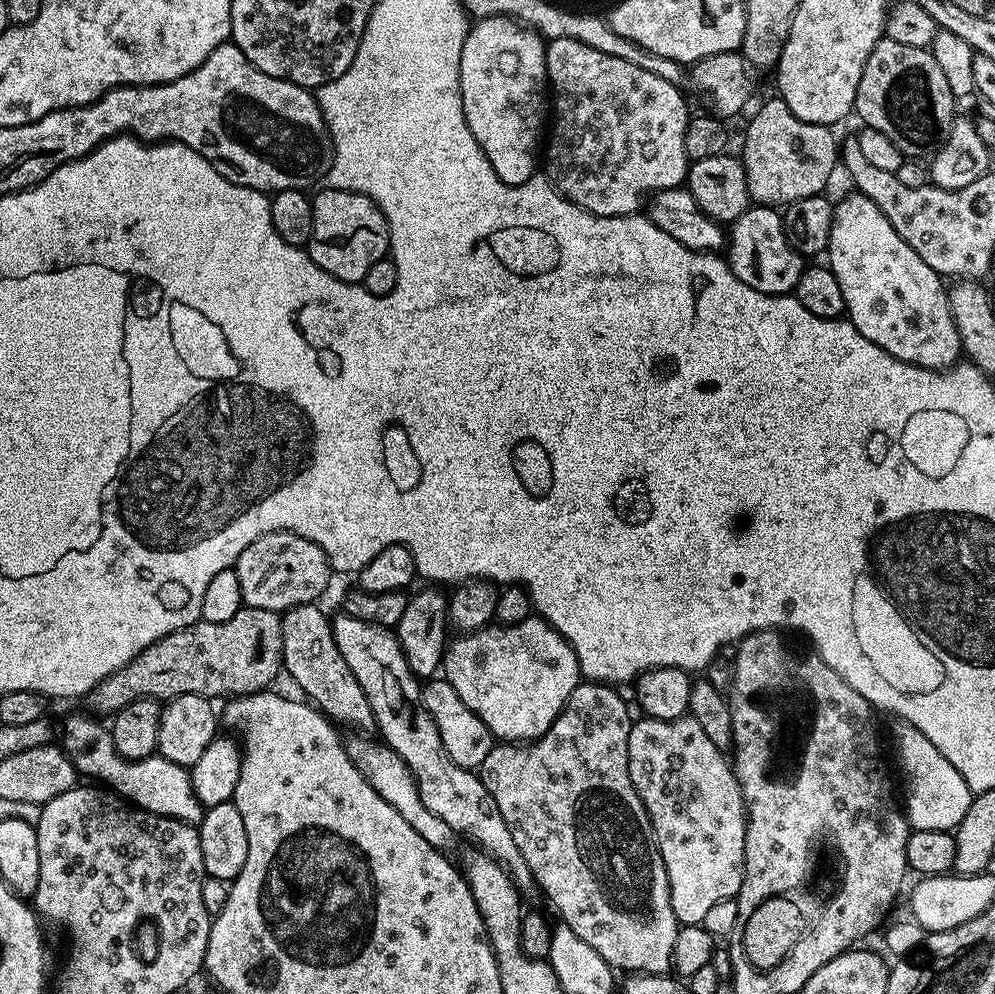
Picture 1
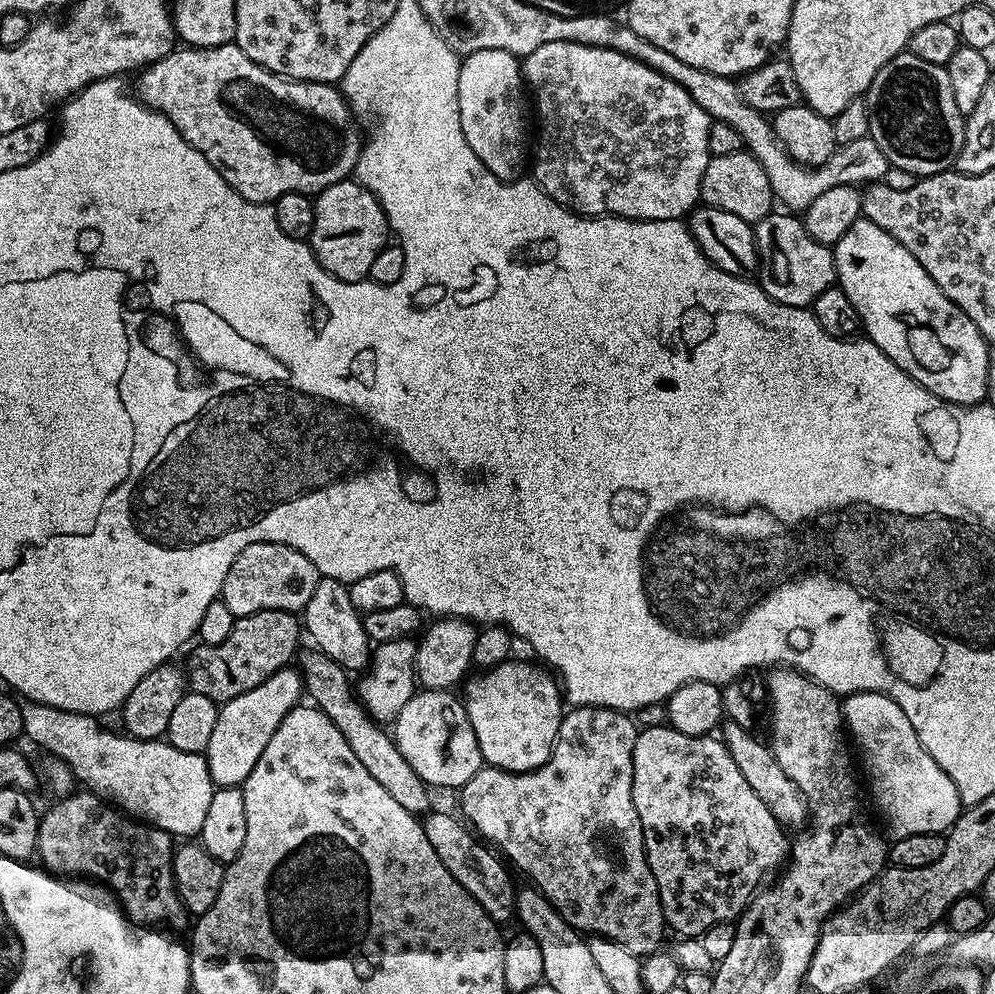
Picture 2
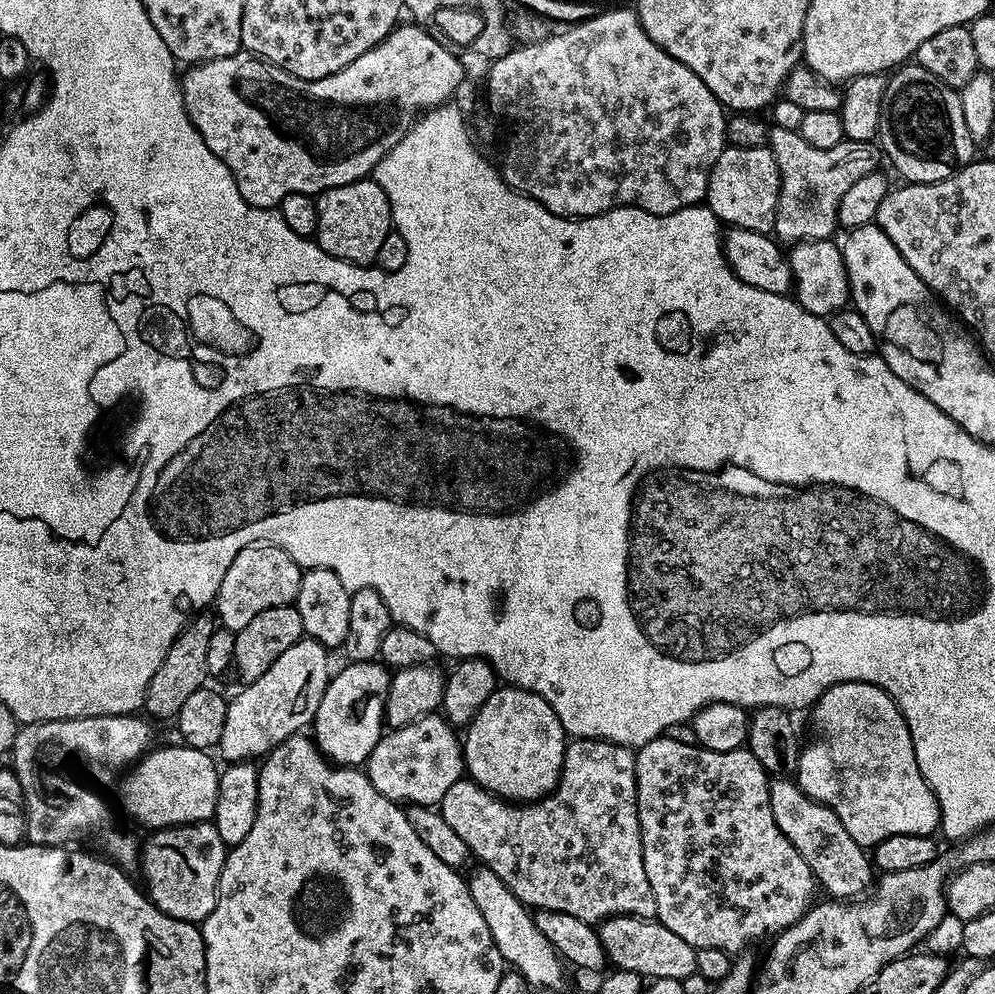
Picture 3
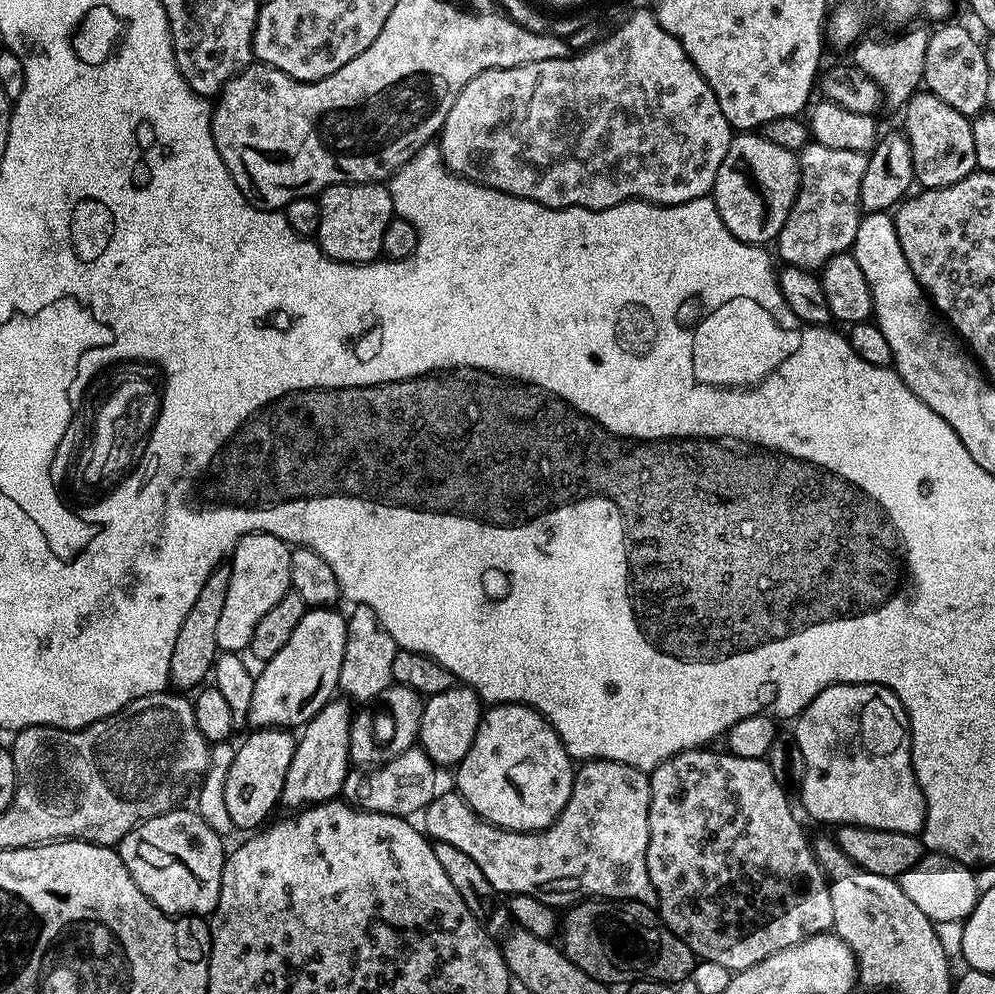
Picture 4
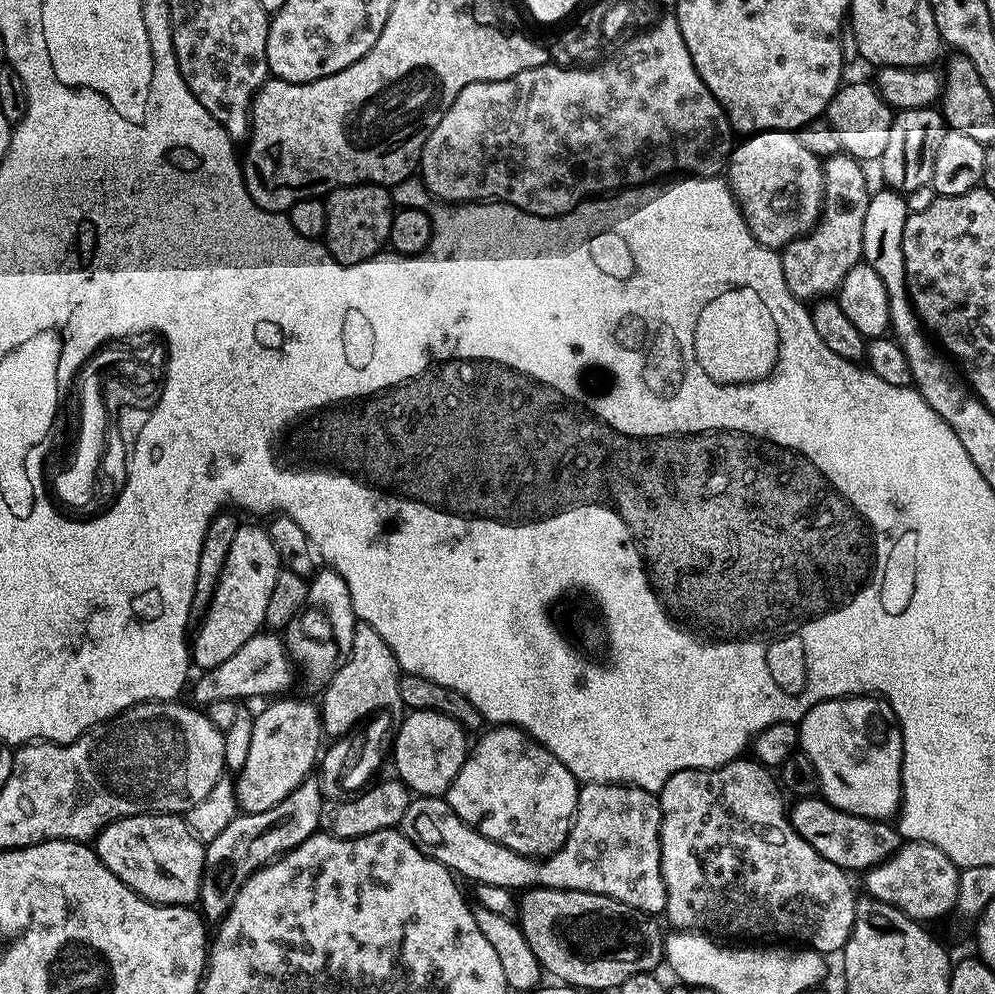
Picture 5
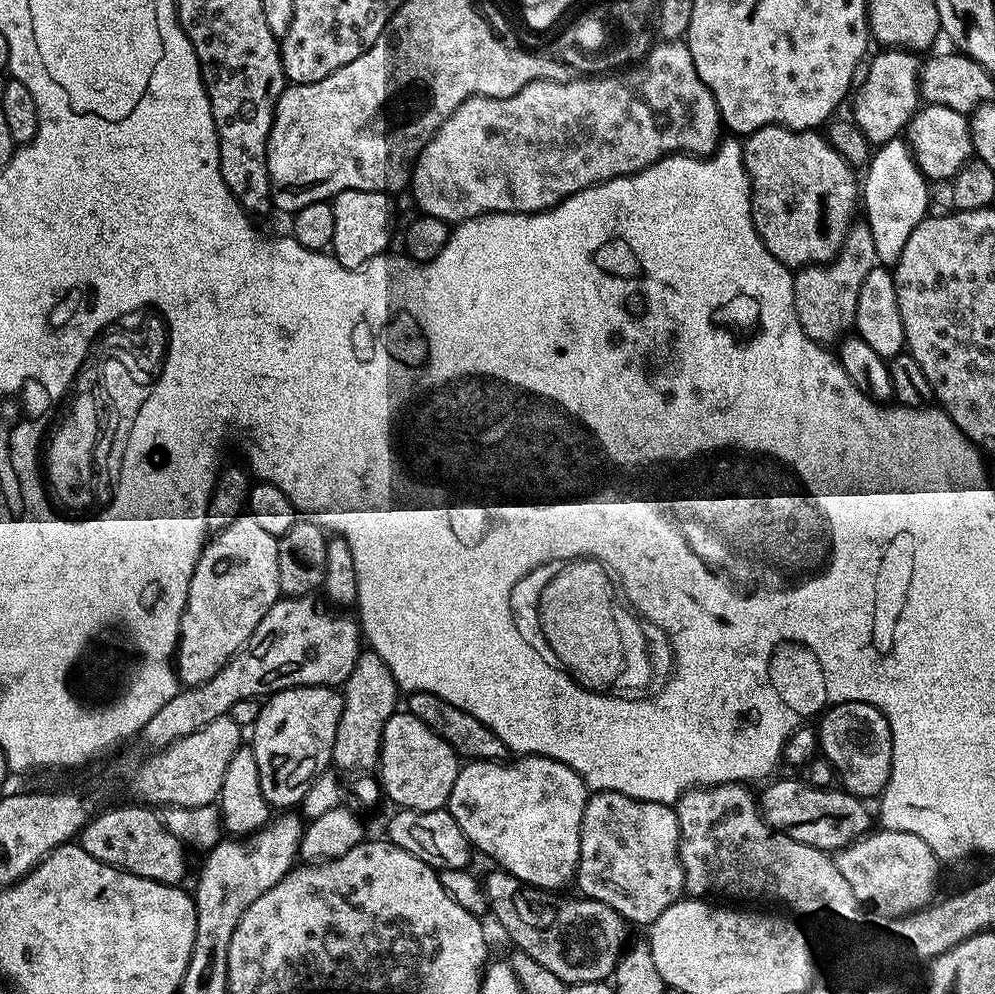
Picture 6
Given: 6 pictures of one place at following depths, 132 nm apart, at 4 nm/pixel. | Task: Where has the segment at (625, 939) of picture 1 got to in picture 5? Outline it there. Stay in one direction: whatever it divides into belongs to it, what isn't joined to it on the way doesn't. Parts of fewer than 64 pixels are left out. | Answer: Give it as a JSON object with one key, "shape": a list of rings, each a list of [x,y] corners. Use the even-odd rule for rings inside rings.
{"shape":[[[584,784],[580,788],[580,793],[576,799],[576,816],[572,820],[572,829],[566,838],[566,842],[553,856],[545,856],[543,858],[523,856],[498,842],[494,842],[490,838],[486,838],[482,834],[478,834],[478,830],[474,830],[466,822],[462,822],[462,818],[458,818],[458,814],[454,814],[454,810],[448,805],[444,796],[416,796],[413,798],[410,806],[406,806],[406,814],[398,828],[399,831],[404,833],[404,837],[407,840],[414,842],[414,846],[418,846],[418,850],[422,850],[427,856],[434,858],[439,864],[449,868],[457,877],[463,878],[465,876],[466,879],[472,880],[471,882],[476,884],[502,886],[513,890],[563,888],[566,891],[586,891],[590,894],[605,895],[606,898],[616,899],[620,903],[625,903],[628,907],[634,907],[647,914],[663,913],[666,906],[666,882],[662,882],[662,858],[660,857],[660,802],[657,793],[647,792],[641,788],[633,788],[631,784]]]}

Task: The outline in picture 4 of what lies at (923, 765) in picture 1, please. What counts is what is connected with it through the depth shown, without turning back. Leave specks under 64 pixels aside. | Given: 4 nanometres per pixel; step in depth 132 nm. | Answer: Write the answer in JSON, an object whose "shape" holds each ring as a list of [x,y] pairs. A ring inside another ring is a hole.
{"shape":[[[835,684],[819,692],[804,711],[795,717],[794,735],[798,742],[798,750],[802,750],[802,758],[806,761],[806,774],[802,778],[798,789],[798,797],[804,803],[804,808],[816,820],[831,826],[853,824],[859,828],[873,828],[874,830],[898,830],[902,834],[920,834],[924,830],[924,795],[916,781],[912,769],[912,733],[908,730],[908,715],[904,712],[902,702],[881,684]]]}

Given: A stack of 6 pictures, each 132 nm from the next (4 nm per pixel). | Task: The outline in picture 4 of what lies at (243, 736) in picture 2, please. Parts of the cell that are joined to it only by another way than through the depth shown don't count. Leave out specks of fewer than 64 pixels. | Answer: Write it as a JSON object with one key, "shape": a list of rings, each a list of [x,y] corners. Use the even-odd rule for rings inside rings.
{"shape":[[[309,607],[305,611],[302,622],[298,622],[294,634],[286,641],[286,646],[274,654],[263,665],[264,668],[256,676],[254,686],[254,698],[250,698],[250,710],[248,711],[248,724],[253,729],[258,728],[286,728],[289,730],[299,729],[326,706],[328,700],[337,695],[340,683],[340,667],[342,666],[342,654],[346,650],[346,626],[348,621],[345,613],[335,612],[336,608]]]}

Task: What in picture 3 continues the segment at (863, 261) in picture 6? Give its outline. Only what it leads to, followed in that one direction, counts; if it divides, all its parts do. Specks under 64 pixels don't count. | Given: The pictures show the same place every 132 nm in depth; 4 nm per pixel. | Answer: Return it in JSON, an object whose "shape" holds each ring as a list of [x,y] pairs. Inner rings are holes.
{"shape":[[[769,127],[767,147],[772,149],[780,171],[780,205],[776,211],[774,229],[777,241],[791,246],[800,244],[803,240],[827,240],[833,235],[832,231],[837,231],[838,202],[842,202],[842,194],[846,194],[846,190],[850,190],[850,186],[858,182],[858,178],[877,171],[876,159],[881,159],[882,152],[875,143],[868,143],[872,142],[864,138],[846,138],[838,146],[819,148],[810,146],[810,142],[806,142],[806,138],[802,138],[795,127]]]}

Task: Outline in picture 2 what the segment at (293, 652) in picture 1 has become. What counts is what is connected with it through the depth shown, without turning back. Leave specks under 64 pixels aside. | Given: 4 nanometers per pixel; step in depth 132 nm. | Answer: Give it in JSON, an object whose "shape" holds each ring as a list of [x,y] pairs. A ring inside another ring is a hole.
{"shape":[[[310,650],[302,656],[299,657],[301,660],[300,664],[298,660],[298,668],[302,673],[307,695],[312,695],[311,703],[324,712],[326,718],[330,718],[330,722],[338,726],[338,730],[342,730],[342,738],[346,738],[350,750],[354,750],[354,758],[358,758],[358,762],[366,766],[366,774],[375,778],[389,792],[390,798],[394,798],[394,802],[402,806],[402,810],[413,814],[427,813],[433,807],[432,800],[428,797],[428,785],[414,774],[410,764],[402,758],[395,739],[389,733],[387,736],[384,733],[387,731],[364,710],[364,705],[354,691],[353,681],[348,681],[349,673],[317,650]]]}

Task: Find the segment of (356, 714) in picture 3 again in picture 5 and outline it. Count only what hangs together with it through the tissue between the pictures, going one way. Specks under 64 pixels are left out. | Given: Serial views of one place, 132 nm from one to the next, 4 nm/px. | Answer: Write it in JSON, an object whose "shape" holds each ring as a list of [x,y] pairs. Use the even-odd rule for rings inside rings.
{"shape":[[[309,778],[302,781],[286,798],[282,798],[278,806],[270,806],[270,810],[261,812],[237,814],[222,834],[206,844],[204,876],[198,899],[199,911],[209,921],[223,920],[238,890],[259,868],[266,867],[306,842],[306,838],[321,831],[325,807],[326,793],[319,779]]]}

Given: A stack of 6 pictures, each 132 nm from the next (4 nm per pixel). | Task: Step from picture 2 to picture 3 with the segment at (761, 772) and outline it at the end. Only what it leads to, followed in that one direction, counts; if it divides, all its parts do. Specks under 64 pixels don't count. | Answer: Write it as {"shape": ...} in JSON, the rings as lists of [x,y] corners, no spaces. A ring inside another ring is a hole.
{"shape":[[[773,779],[768,789],[770,810],[774,810],[774,822],[778,822],[778,830],[782,830],[782,834],[790,838],[790,846],[794,846],[794,850],[806,858],[806,866],[810,866],[817,885],[823,891],[825,888],[829,897],[841,902],[863,897],[873,887],[874,864],[869,853],[858,842],[854,842],[854,838],[850,838],[838,814],[806,795],[796,785],[795,779]]]}

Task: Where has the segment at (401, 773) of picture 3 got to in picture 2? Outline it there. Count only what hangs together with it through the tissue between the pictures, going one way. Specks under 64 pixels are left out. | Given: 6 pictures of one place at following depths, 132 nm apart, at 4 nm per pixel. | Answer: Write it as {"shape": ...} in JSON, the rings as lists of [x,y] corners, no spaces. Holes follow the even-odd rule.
{"shape":[[[433,688],[418,690],[412,695],[410,702],[402,706],[402,714],[398,714],[398,718],[394,721],[395,728],[394,739],[402,758],[410,764],[414,774],[422,778],[422,782],[427,784],[429,789],[459,790],[466,782],[470,782],[470,778],[474,778],[474,774],[478,774],[480,768],[485,767],[482,750],[478,746],[478,737],[474,734],[474,726],[470,726],[470,718],[464,709],[464,701],[455,691]]]}

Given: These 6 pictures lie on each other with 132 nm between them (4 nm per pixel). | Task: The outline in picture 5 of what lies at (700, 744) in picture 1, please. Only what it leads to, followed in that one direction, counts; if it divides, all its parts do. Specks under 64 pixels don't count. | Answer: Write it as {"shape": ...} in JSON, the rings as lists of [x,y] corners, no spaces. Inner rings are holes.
{"shape":[[[752,758],[731,760],[729,764],[724,764],[721,768],[678,770],[660,787],[658,793],[660,802],[660,857],[662,858],[662,882],[666,882],[666,906],[664,907],[664,912],[666,913],[666,917],[668,916],[669,922],[672,923],[671,927],[673,929],[715,934],[720,938],[728,938],[724,936],[777,936],[777,938],[780,939],[777,941],[791,942],[793,945],[812,948],[815,952],[822,952],[825,954],[831,954],[831,952],[839,953],[844,949],[846,942],[850,938],[850,934],[854,930],[854,914],[856,913],[856,902],[858,899],[858,892],[852,889],[853,877],[845,872],[844,869],[834,866],[834,862],[826,862],[826,858],[822,858],[822,854],[818,854],[818,850],[814,850],[814,846],[810,846],[810,842],[806,842],[806,838],[802,838],[802,834],[798,834],[798,830],[794,830],[789,813],[786,811],[786,804],[784,808],[783,798],[785,799],[782,795],[782,788],[778,783],[777,777],[773,775],[769,769],[765,768],[763,764]]]}

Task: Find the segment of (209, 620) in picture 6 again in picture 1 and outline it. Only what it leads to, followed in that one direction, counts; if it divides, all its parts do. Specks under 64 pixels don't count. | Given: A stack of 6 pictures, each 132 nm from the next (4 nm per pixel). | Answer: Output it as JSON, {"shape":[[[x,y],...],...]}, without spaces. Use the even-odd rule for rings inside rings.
{"shape":[[[266,532],[242,550],[235,562],[245,607],[285,612],[296,605],[319,601],[332,571],[325,552],[305,536],[293,532]]]}

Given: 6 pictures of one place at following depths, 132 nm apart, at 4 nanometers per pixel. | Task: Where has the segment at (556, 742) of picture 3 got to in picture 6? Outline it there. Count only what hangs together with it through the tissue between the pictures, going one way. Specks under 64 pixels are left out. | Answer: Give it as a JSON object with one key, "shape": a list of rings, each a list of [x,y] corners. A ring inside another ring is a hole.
{"shape":[[[525,756],[509,759],[507,762],[499,760],[474,760],[465,763],[460,769],[458,778],[454,782],[454,790],[450,790],[450,798],[446,805],[448,813],[454,818],[454,822],[458,822],[458,826],[462,830],[462,834],[466,834],[468,843],[472,845],[477,853],[480,852],[484,856],[489,856],[493,860],[493,865],[499,866],[508,872],[514,878],[521,881],[522,884],[528,884],[536,889],[560,890],[567,884],[573,883],[576,875],[576,867],[580,861],[580,831],[582,830],[582,818],[584,817],[584,807],[588,801],[590,789],[574,770],[570,770],[570,766],[566,766],[562,762],[558,762],[554,758],[546,758],[545,756]]]}

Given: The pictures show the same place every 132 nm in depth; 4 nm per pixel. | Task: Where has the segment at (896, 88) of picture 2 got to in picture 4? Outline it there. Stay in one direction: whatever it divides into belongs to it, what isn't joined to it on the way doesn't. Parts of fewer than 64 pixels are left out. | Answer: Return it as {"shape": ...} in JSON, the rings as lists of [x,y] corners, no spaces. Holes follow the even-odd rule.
{"shape":[[[927,90],[917,91],[903,109],[902,131],[908,138],[910,154],[914,162],[916,180],[924,188],[950,186],[966,174],[977,171],[974,158],[974,134],[969,117],[958,114],[954,106],[946,106],[942,98]]]}

